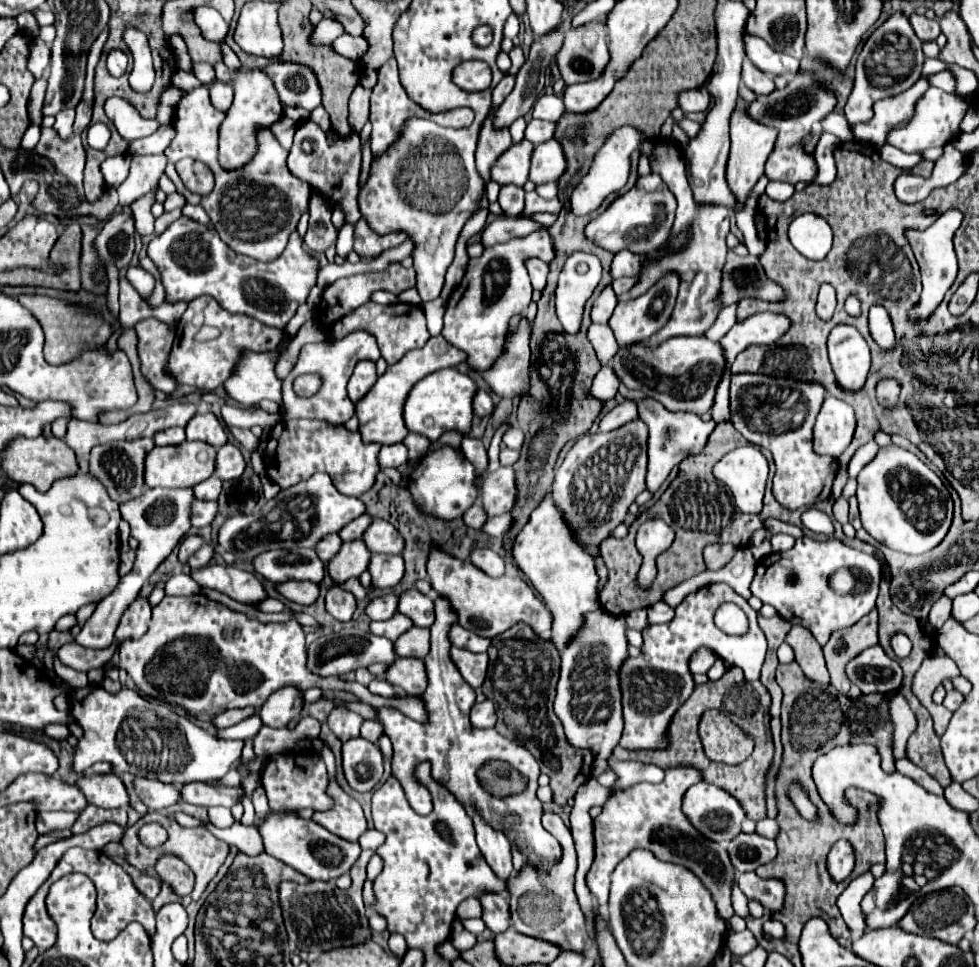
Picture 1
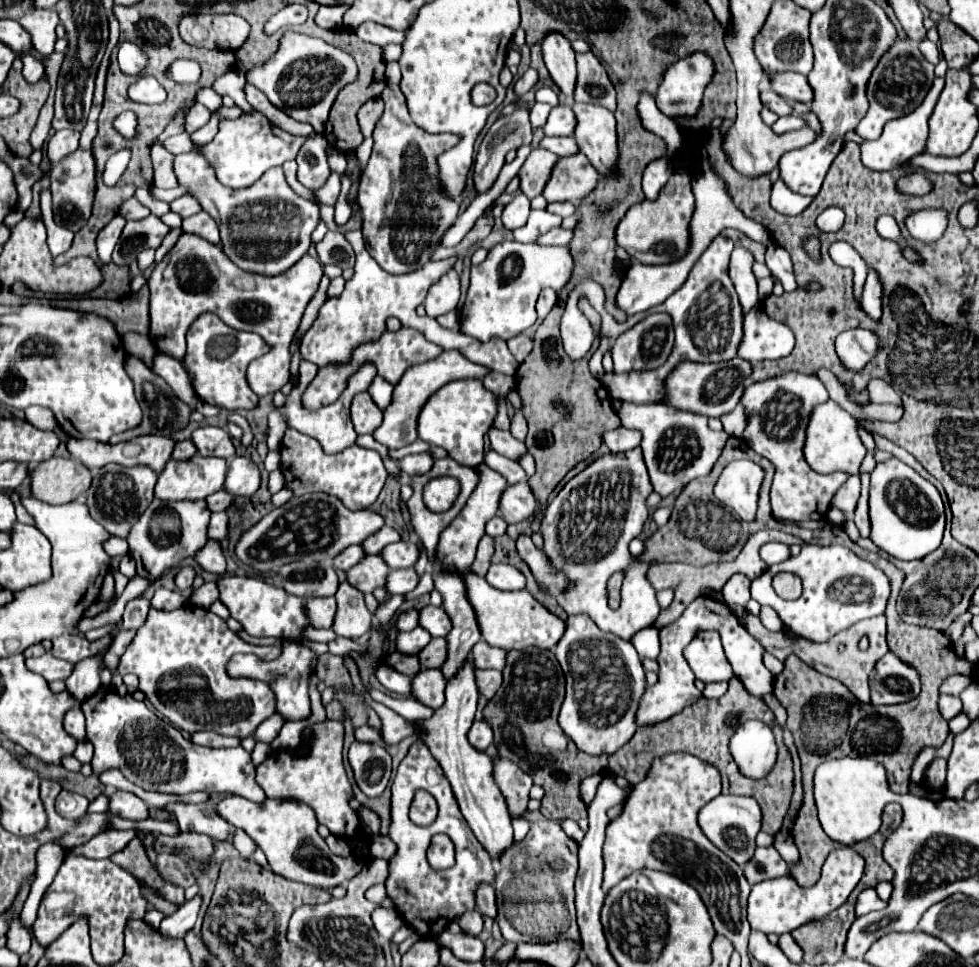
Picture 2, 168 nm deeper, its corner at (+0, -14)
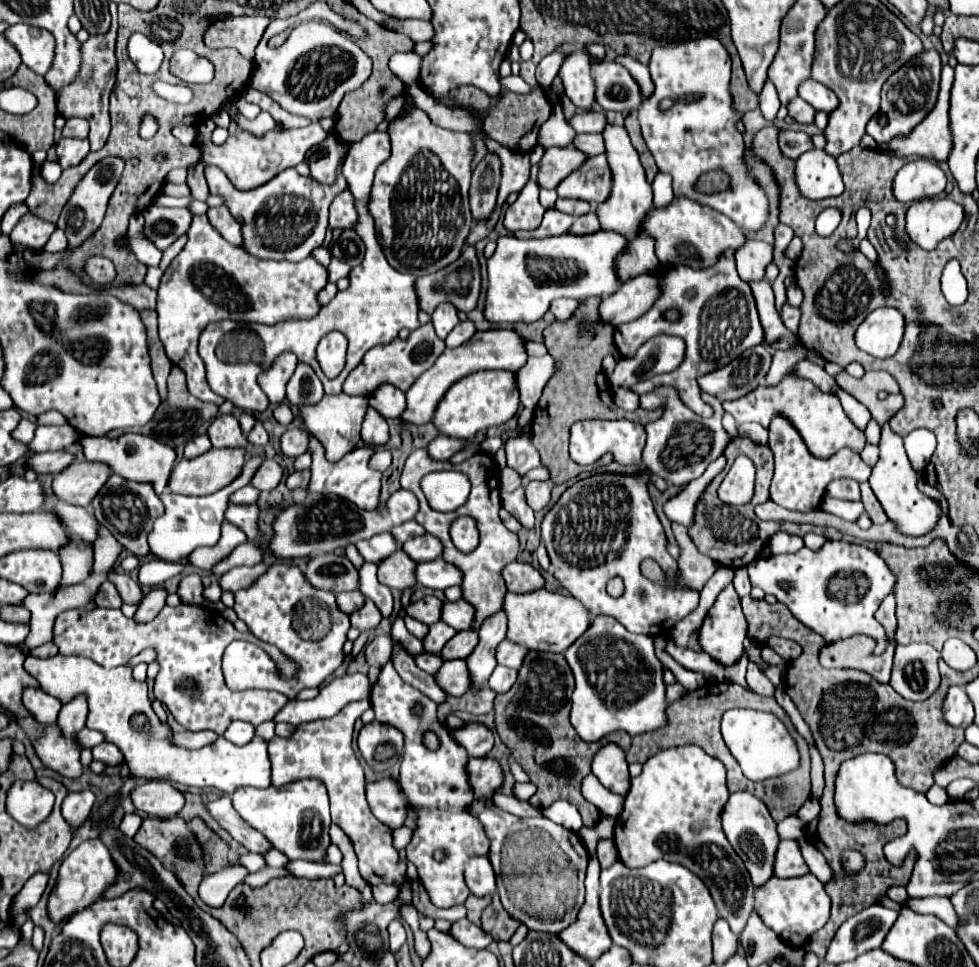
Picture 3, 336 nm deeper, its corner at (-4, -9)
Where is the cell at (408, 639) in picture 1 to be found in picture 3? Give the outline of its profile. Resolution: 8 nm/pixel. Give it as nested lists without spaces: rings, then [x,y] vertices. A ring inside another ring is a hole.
[[[468,630],[468,632],[458,632],[440,652],[440,656],[444,660],[452,660],[452,658],[466,658],[474,646],[478,644],[478,630]]]

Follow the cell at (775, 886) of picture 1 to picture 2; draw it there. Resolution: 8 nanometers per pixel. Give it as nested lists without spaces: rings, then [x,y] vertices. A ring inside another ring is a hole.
[[[838,847],[834,849],[824,867],[822,867],[822,877],[814,887],[800,887],[792,877],[782,877],[782,879],[768,879],[762,883],[756,883],[750,891],[748,897],[748,921],[752,929],[758,929],[762,933],[790,933],[796,927],[820,919],[822,915],[828,915],[830,911],[838,909],[852,889],[858,885],[860,877],[864,871],[864,859],[860,853],[856,853],[852,847]]]

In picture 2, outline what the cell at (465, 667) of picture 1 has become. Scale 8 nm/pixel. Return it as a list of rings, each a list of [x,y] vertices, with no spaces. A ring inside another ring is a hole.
[[[476,669],[476,683],[478,683],[478,693],[488,697],[488,699],[492,699],[496,689],[502,683],[502,673],[494,671],[494,669],[488,669],[488,671]]]

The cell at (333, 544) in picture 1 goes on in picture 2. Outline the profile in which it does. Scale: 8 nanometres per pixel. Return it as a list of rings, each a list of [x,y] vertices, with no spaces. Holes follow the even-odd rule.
[[[360,545],[346,547],[346,551],[342,551],[342,553],[332,561],[332,565],[334,565],[334,569],[346,571],[346,569],[350,569],[352,565],[356,565],[362,557],[364,557],[364,551],[362,551],[362,547],[360,547]]]

